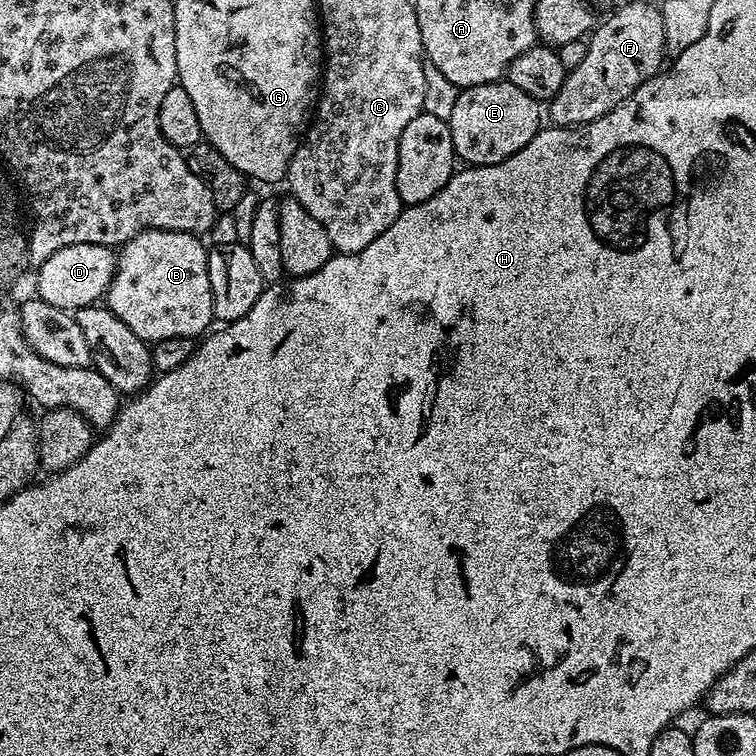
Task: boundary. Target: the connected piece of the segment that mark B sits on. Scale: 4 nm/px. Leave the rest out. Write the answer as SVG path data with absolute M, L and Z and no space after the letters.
M147 228L145 232L130 238L118 252L116 273L106 293L107 308L118 318L122 318L122 322L126 322L126 326L130 326L130 330L134 330L134 334L138 334L138 338L142 338L145 342L187 336L203 337L214 324L208 273L208 248L204 242L201 237L191 236L189 232L157 228Z

